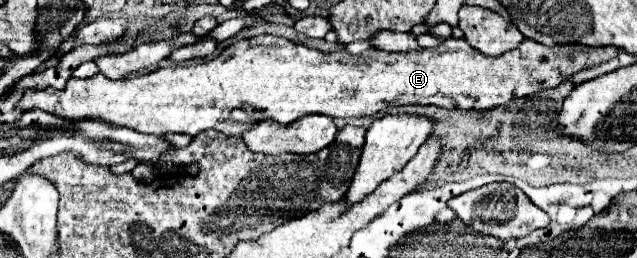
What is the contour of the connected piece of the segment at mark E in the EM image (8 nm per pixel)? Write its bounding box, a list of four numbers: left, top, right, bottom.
[23,36,617,136]

